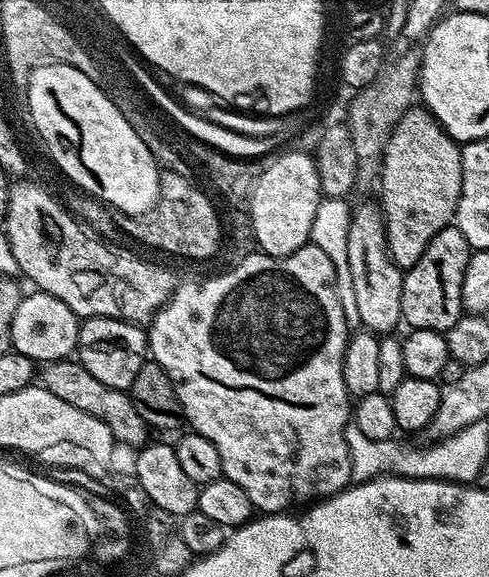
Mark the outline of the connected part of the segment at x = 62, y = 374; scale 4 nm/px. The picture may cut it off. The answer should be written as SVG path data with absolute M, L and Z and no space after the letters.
M70 357L44 364L39 371L39 383L47 389L47 393L55 393L59 401L67 401L67 405L75 405L75 409L91 413L91 417L99 417L99 421L103 421L107 429L111 429L114 440L118 443L126 443L137 449L150 438L150 428L146 427L143 417L135 413L135 405L129 400L128 394L103 385L103 381L87 373L87 369L83 369L83 365L78 363L76 358Z

